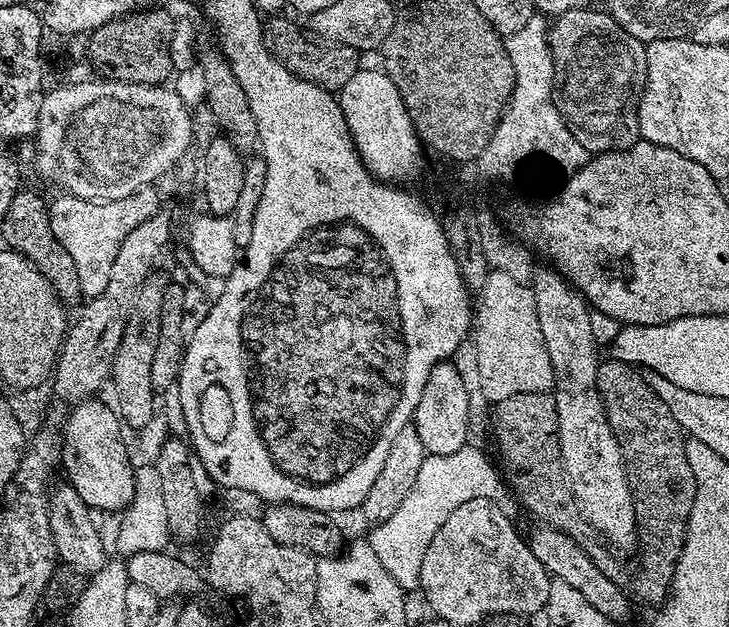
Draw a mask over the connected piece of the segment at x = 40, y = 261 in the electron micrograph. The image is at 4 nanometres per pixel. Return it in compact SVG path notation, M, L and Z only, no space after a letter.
M21 190L17 192L14 202L10 202L10 210L6 210L6 218L2 222L4 240L9 249L24 256L50 282L54 294L60 303L71 306L76 299L81 299L78 270L74 266L74 258L66 251L66 246L54 238L54 230L50 230L50 214L48 204L36 192Z

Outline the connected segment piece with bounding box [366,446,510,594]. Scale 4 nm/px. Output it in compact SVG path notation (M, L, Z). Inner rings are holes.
M472 447L459 448L452 454L425 455L422 470L418 470L418 478L410 494L402 498L402 506L398 506L390 518L379 521L373 527L376 529L366 536L366 543L372 547L374 554L378 554L378 562L386 566L386 574L390 574L390 578L394 578L405 593L412 594L412 591L415 593L419 589L426 546L434 542L434 534L438 534L442 522L446 522L446 518L450 518L450 514L458 510L462 502L470 502L470 498L486 498L504 506L507 505L508 496L510 500L510 489L497 465L488 461L482 449Z

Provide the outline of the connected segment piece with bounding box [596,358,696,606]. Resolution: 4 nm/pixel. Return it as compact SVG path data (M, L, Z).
M605 359L601 362L596 371L596 385L600 391L600 398L604 401L604 413L608 415L608 421L614 430L614 438L618 438L618 446L624 455L628 485L632 487L638 529L638 553L640 552L640 557L636 560L636 573L632 576L632 588L642 603L660 606L667 600L668 589L672 587L674 570L682 554L686 526L696 493L694 470L690 470L690 462L686 458L686 433L674 418L674 414L670 414L662 398L658 398L658 394L649 386L646 378L642 378L640 369L626 363L624 359Z

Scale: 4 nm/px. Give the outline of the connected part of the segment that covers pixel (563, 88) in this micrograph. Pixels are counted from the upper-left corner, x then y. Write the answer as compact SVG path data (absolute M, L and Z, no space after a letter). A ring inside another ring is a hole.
M594 8L566 10L547 25L546 35L550 54L556 53L556 94L560 109L571 120L577 142L590 154L599 154L627 150L637 143L636 114L630 109L644 74L645 45L626 34L626 30L622 30L607 11L595 12Z

